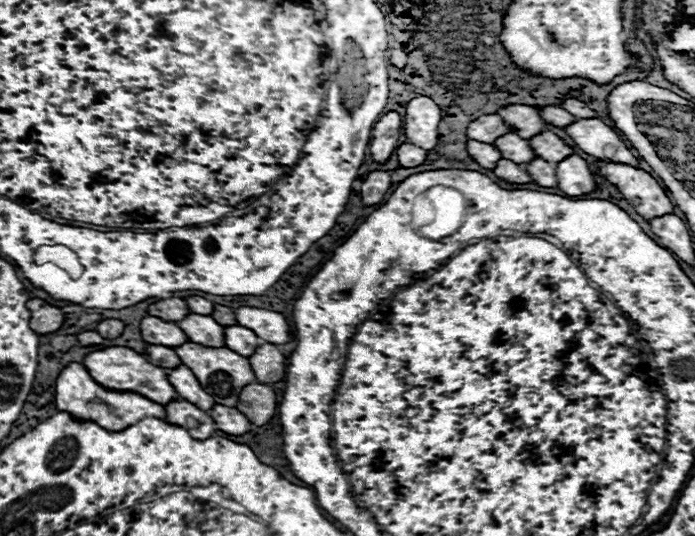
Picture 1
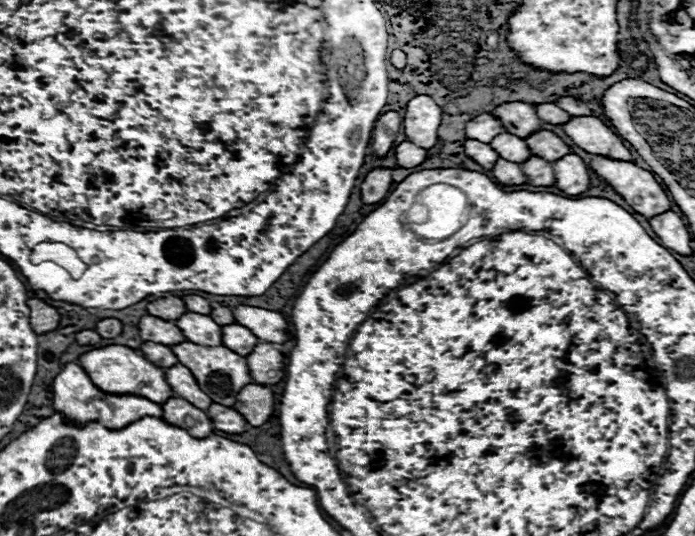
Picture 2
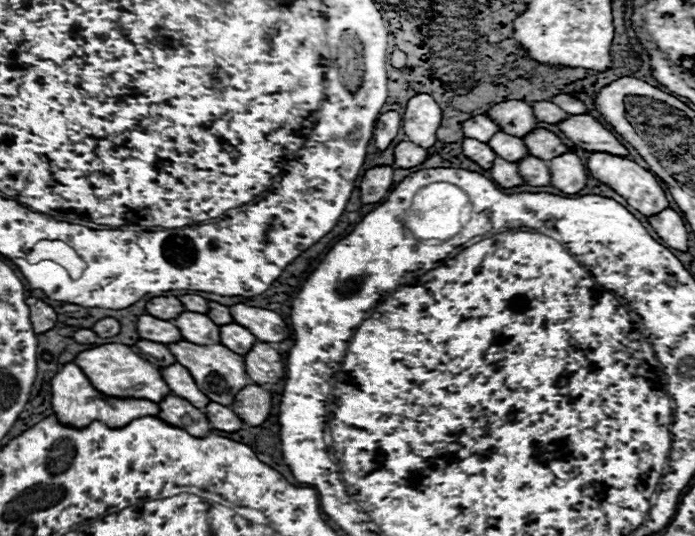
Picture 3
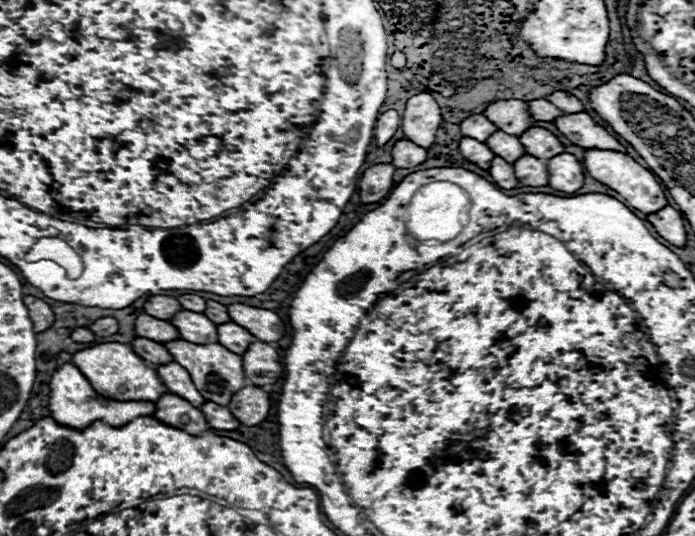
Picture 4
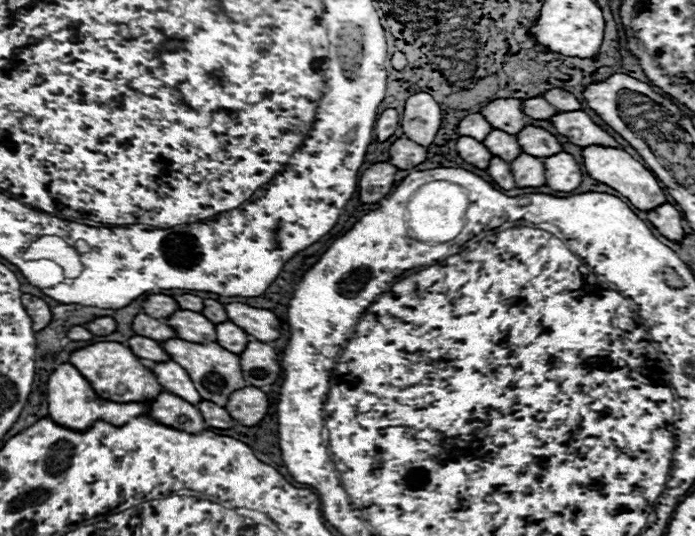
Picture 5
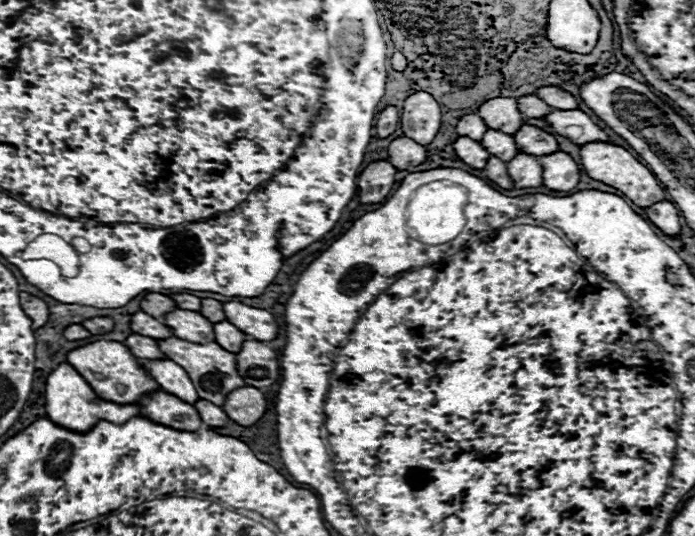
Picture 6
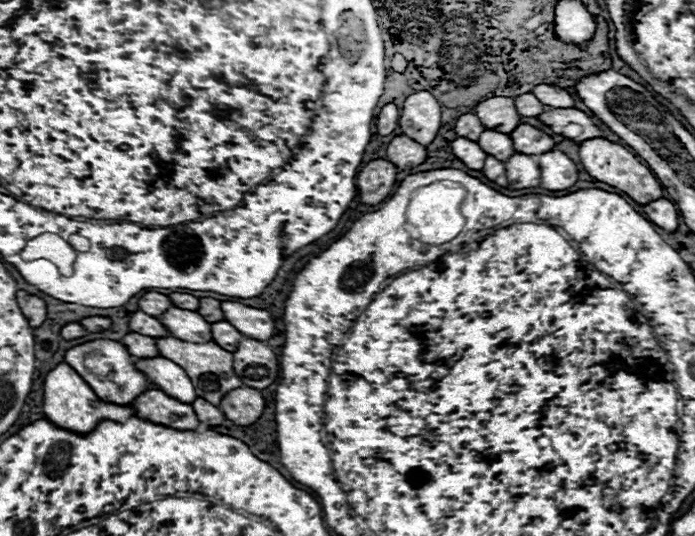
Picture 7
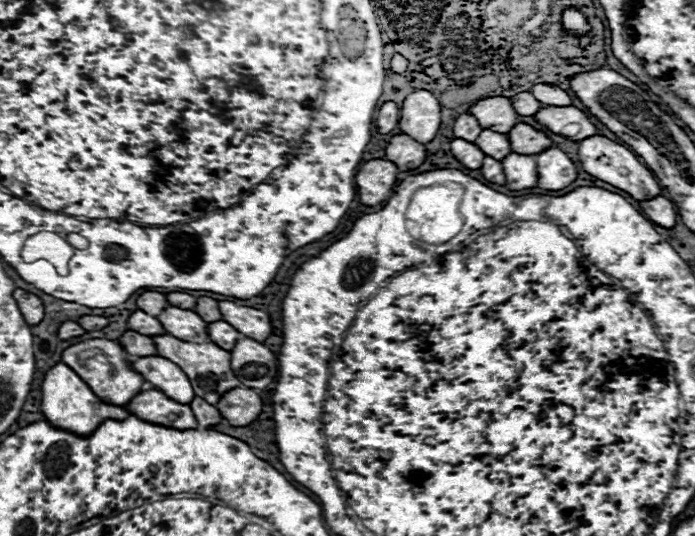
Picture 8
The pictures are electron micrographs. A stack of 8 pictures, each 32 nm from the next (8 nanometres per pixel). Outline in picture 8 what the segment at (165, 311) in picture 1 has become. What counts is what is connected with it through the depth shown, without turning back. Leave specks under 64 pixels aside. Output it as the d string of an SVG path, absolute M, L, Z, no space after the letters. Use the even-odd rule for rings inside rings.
M144 292L138 300L136 300L138 308L150 316L158 316L162 310L166 310L170 304L166 302L166 296L160 292Z

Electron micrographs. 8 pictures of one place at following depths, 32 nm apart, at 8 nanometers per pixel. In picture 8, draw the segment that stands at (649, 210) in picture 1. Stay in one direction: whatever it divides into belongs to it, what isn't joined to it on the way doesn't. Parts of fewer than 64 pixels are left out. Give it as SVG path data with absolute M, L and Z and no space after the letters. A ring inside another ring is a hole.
M590 136L586 140L580 140L580 144L578 144L578 158L582 162L582 168L590 176L594 176L594 178L598 178L602 182L608 182L608 184L628 192L638 202L652 200L652 198L662 194L662 188L660 188L656 176L644 164L640 164L638 158L628 148L608 140L604 136Z

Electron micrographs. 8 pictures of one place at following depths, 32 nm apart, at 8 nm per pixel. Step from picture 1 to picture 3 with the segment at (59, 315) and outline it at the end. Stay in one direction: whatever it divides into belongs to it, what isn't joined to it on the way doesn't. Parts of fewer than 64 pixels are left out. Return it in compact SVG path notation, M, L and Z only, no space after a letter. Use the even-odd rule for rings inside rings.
M26 298L26 304L30 308L30 322L32 322L34 332L42 334L42 332L48 332L56 326L58 314L52 306L48 306L46 302L42 302L38 298Z

